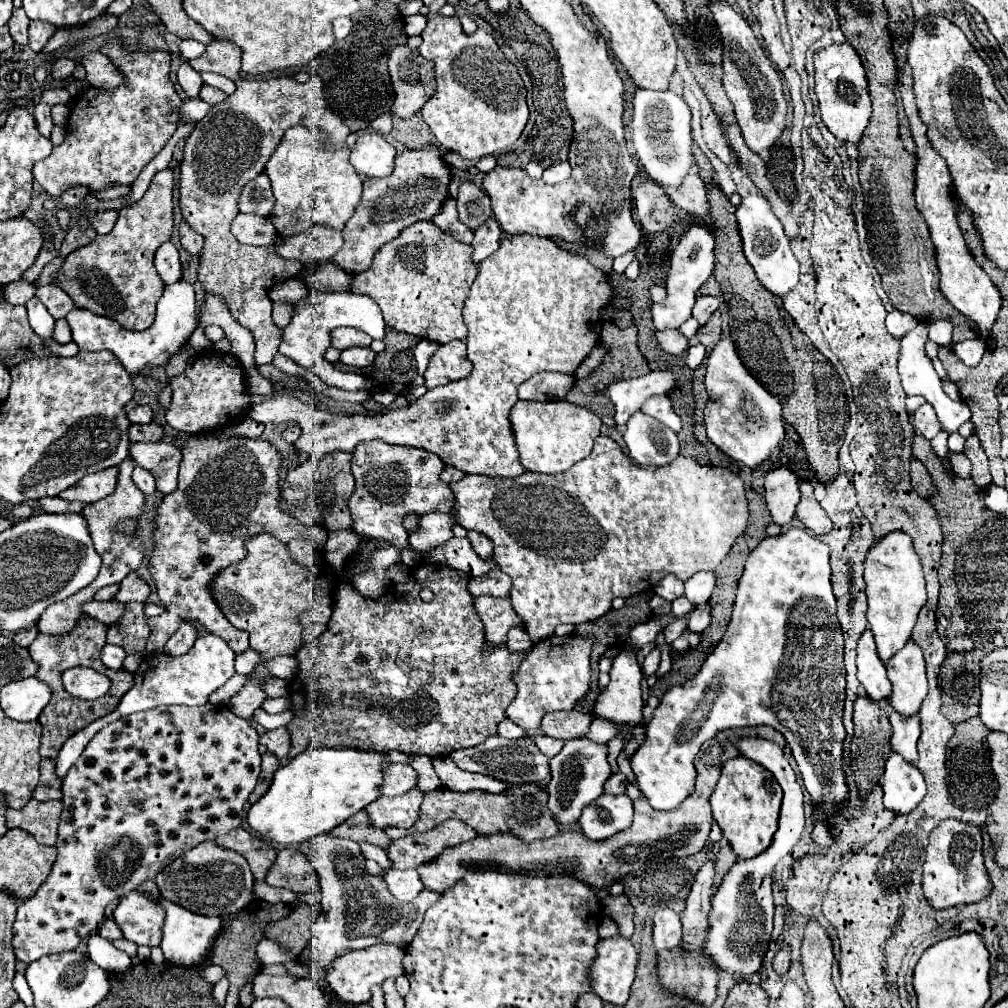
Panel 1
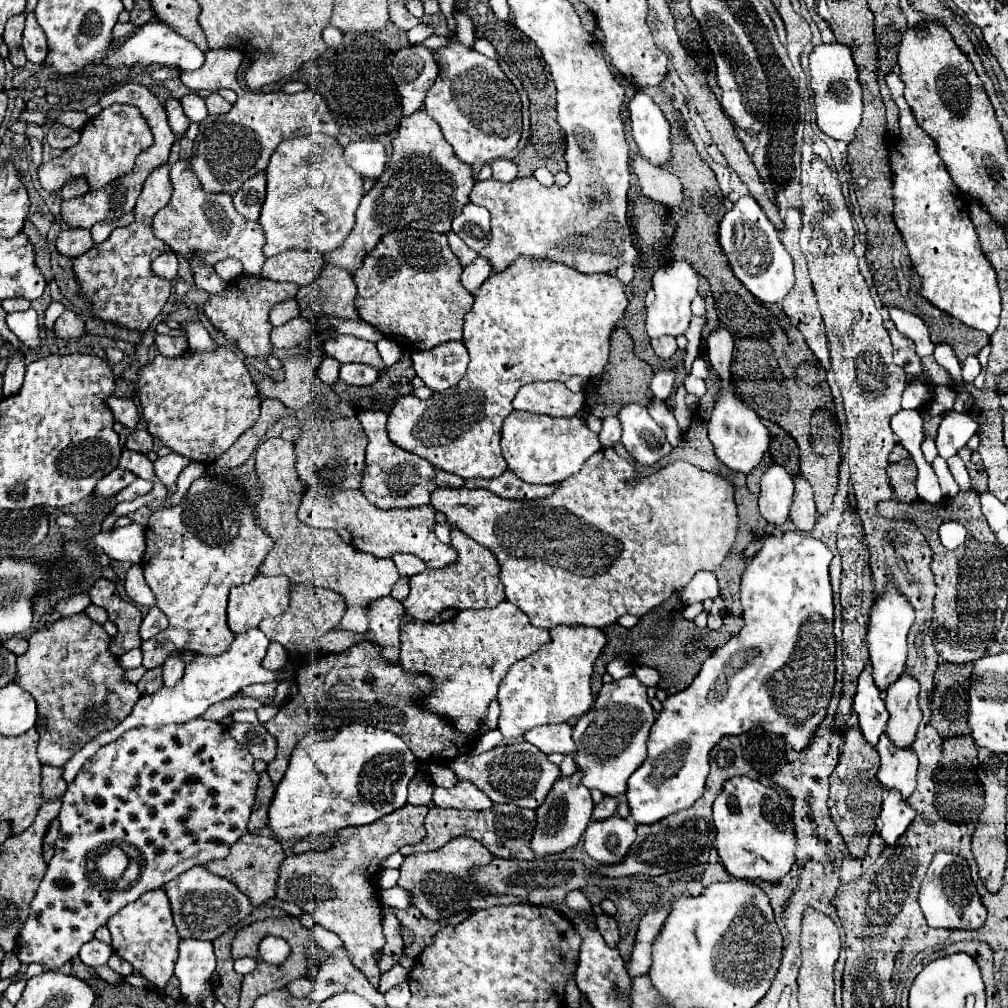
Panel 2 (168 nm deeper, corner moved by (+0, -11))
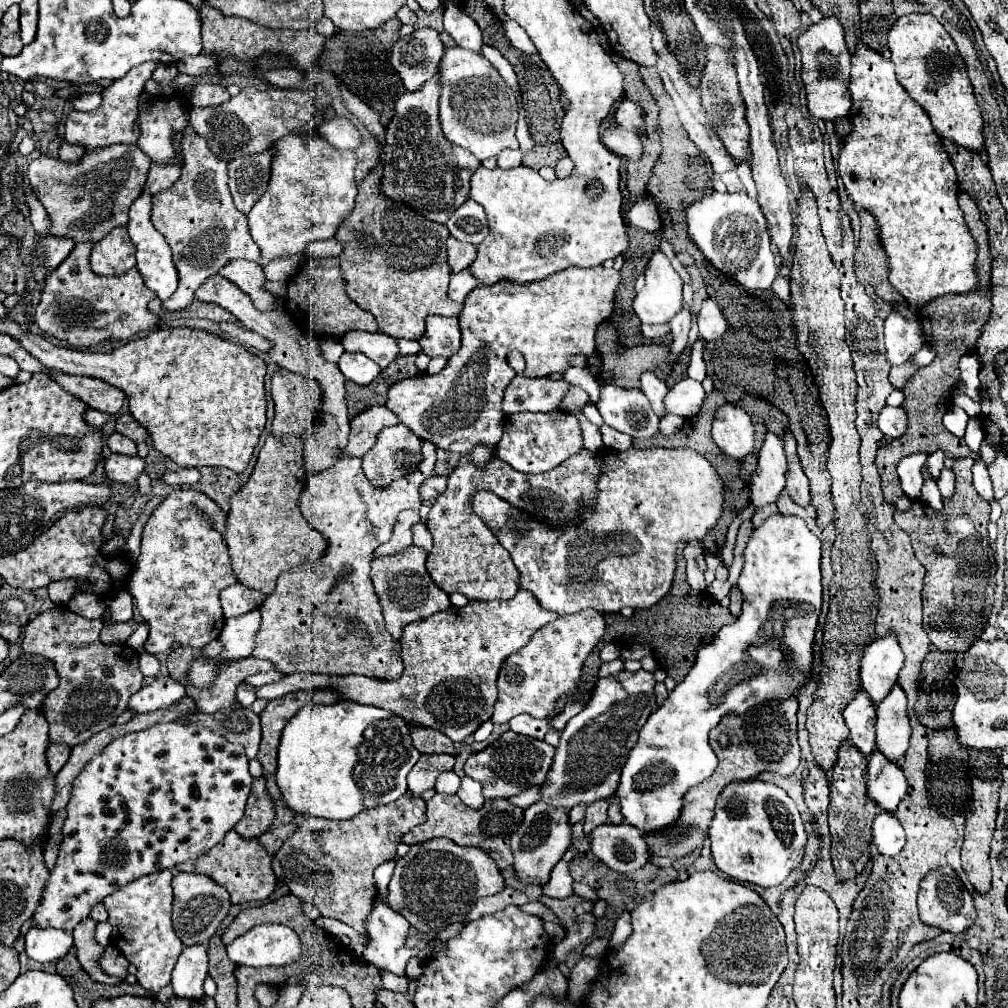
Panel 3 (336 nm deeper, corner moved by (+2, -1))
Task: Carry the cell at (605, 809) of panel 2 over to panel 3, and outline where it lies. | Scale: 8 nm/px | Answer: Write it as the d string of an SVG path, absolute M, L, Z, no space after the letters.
M601 799L601 801L593 801L593 803L587 807L587 811L585 811L585 819L583 819L583 823L585 823L585 825L583 825L585 835L589 835L595 827L607 823L607 809L609 809L609 803L607 803L605 799Z

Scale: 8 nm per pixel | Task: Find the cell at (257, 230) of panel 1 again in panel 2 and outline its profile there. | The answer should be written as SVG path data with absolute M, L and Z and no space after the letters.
M191 157L179 159L171 167L173 197L171 201L153 215L155 237L161 239L173 253L185 261L201 259L207 267L233 257L243 263L245 275L261 275L265 263L263 255L263 233L259 223L243 219L227 193L205 193L197 175L191 171Z

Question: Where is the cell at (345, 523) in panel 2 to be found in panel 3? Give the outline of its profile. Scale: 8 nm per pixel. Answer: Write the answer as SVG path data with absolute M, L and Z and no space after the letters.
M423 441L423 461L419 469L407 477L393 481L387 489L373 487L363 473L361 459L341 459L333 469L325 469L313 475L307 487L301 491L299 507L305 519L317 529L327 541L329 547L325 555L317 561L307 561L301 567L285 571L277 579L275 591L259 607L261 611L261 629L257 635L257 647L253 657L273 661L281 673L325 673L325 675L367 675L375 679L399 679L403 673L401 645L389 635L383 623L383 613L379 597L369 577L371 553L393 537L393 527L397 517L405 509L419 509L423 505L419 497L419 487L425 479L433 475L435 467L435 447L429 441Z

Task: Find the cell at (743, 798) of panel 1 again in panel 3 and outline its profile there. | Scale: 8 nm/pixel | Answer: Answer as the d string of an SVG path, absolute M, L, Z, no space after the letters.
M759 779L733 781L717 797L715 817L709 827L715 865L735 881L773 887L801 863L807 835L791 797L773 783Z

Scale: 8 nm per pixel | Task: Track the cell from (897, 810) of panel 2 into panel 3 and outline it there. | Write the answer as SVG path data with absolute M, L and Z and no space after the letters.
M879 811L873 821L873 841L881 855L897 855L905 845L905 833L895 813Z

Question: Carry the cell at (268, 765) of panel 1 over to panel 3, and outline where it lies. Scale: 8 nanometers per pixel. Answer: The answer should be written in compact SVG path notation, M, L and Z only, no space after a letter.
M257 777L251 787L245 815L235 825L235 831L241 837L259 837L271 827L273 819L275 819L275 801L269 797L269 791L265 787L265 779Z

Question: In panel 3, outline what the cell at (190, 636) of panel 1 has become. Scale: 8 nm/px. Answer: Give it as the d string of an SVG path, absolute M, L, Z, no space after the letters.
M159 675L129 699L129 709L137 713L165 709L177 703L181 697L185 697L185 687L169 675Z

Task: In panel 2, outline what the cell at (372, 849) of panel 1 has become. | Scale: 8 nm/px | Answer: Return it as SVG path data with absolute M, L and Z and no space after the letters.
M383 869L381 875L379 875L379 887L381 889L395 887L397 879L399 879L399 869Z

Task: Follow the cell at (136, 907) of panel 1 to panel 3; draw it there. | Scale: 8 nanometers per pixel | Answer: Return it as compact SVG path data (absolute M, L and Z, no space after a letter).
M167 869L151 873L131 881L123 889L103 899L103 905L109 913L109 923L113 925L111 945L121 955L125 955L129 963L137 967L137 981L155 995L163 985L171 981L171 971L177 963L177 957L183 951L183 943L175 935L171 925L171 905L173 905L171 879L173 873Z

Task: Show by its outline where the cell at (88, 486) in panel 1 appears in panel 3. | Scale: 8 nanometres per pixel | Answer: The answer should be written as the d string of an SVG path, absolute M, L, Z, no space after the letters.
M113 453L109 459L105 459L105 473L111 481L117 483L133 483L143 469L145 469L145 461L141 457Z

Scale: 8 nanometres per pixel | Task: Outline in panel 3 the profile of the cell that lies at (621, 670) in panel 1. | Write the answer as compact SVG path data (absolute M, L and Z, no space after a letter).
M619 671L597 681L585 709L573 717L561 733L561 743L543 789L545 803L571 809L577 803L589 805L591 801L615 795L629 751L637 745L639 729L653 711L653 687L655 679L649 671Z

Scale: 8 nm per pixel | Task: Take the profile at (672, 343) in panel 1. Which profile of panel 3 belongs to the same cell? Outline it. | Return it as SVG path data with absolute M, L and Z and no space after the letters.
M641 325L641 333L643 337L651 339L651 341L661 341L663 337L669 335L669 325Z

